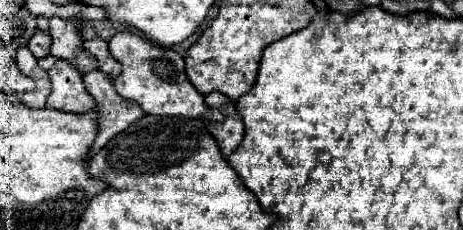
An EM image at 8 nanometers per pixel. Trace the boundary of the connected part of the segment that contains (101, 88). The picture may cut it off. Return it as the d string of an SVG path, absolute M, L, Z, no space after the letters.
M92 70L84 76L84 86L90 92L90 96L96 100L96 112L98 112L98 136L86 156L90 160L110 138L126 130L130 124L140 120L144 116L142 108L132 102L124 100L114 92L114 84L108 80L106 74L100 70Z

